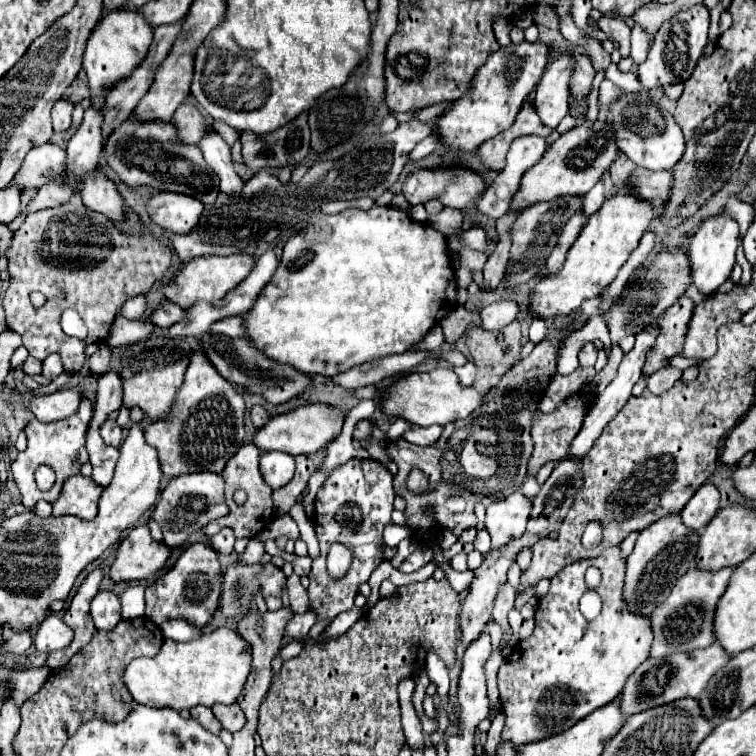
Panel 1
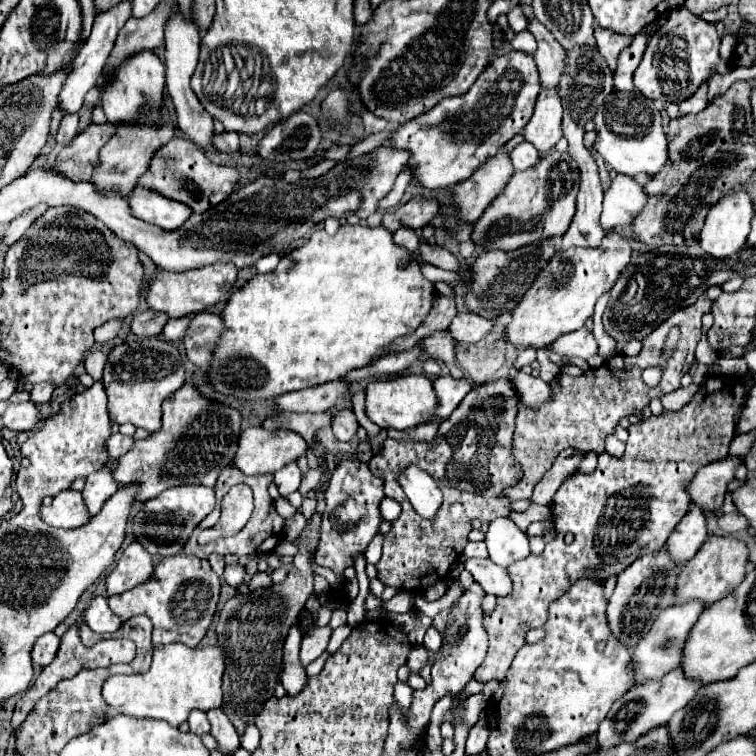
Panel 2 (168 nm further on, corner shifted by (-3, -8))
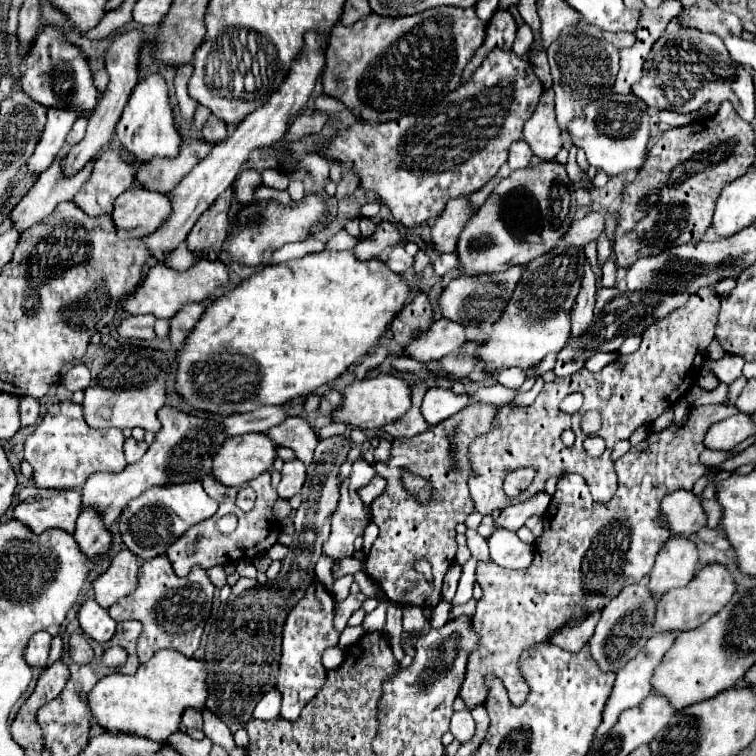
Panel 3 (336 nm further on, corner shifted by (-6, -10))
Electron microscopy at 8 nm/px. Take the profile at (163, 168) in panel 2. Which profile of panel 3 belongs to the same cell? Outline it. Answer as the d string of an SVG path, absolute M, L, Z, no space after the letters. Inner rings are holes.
M228 188L216 202L204 212L188 236L188 250L210 262L216 262L226 234L228 234L228 208L232 204L232 188Z

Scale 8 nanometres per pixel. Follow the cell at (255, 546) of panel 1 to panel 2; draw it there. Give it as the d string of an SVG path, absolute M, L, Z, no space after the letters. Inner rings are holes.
M229 564L229 566L225 566L225 574L223 574L223 578L227 580L229 586L239 588L239 586L245 582L245 576L247 576L245 566L241 566L241 564Z

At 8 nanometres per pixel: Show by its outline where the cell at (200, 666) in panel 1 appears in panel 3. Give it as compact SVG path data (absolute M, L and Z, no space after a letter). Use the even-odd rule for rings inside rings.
M174 650L156 652L146 664L140 664L136 674L108 674L88 692L88 708L94 724L106 732L134 734L154 742L166 742L178 730L182 712L186 708L204 708L206 690L206 664L202 660L184 658Z

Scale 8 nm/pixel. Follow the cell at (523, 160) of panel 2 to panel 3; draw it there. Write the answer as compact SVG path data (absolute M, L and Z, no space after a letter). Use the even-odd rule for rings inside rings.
M518 140L510 146L510 154L508 154L508 166L510 170L520 170L524 166L530 164L532 158L532 150L524 140Z

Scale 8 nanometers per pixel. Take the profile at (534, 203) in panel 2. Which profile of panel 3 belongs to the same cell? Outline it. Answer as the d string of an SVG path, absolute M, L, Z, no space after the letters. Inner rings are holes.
M540 162L512 172L494 188L494 192L486 198L486 202L472 214L472 220L468 220L462 234L458 236L456 254L462 266L462 274L464 276L494 274L504 272L510 266L528 264L532 258L546 254L556 246L556 242L564 236L564 230L568 230L568 226L572 224L574 214L576 214L576 190L572 188L572 182L566 178L564 166L560 166L558 162Z

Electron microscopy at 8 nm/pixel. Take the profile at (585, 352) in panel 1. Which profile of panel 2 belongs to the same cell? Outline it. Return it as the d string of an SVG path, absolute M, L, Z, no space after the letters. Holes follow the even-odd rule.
M587 328L569 332L569 336L557 338L557 342L553 342L551 346L553 346L553 352L563 356L579 356L583 360L597 356L597 342Z

